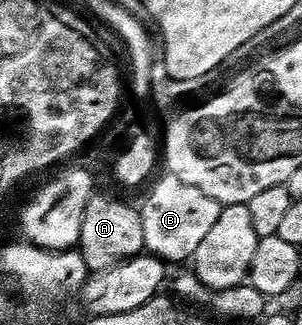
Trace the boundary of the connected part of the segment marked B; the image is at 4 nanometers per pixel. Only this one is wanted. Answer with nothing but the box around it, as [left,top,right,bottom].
[139,172,221,263]

